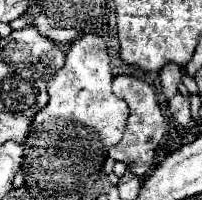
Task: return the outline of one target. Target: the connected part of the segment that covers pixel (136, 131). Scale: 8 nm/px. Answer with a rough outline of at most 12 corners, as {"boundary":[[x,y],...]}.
{"boundary":[[117,76],[127,102],[123,138],[109,150],[133,174],[151,168],[165,134],[157,96],[145,80]]}

